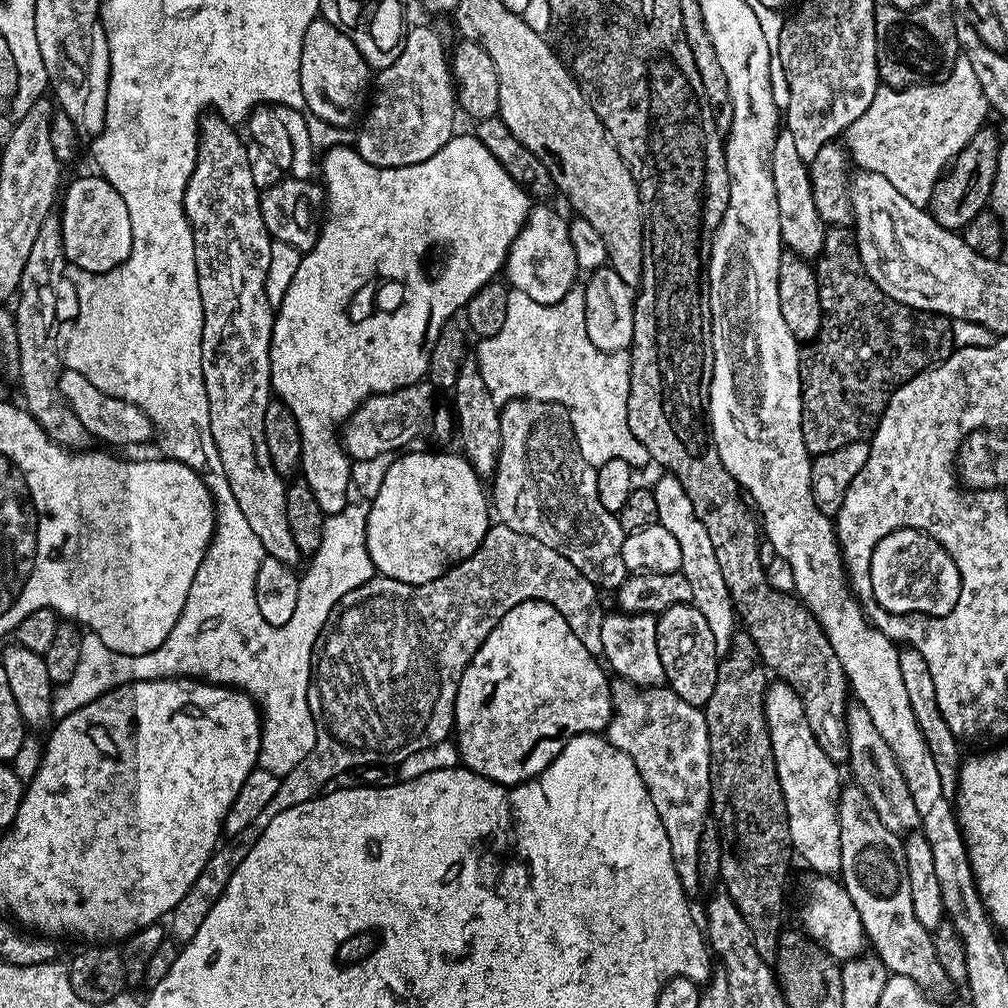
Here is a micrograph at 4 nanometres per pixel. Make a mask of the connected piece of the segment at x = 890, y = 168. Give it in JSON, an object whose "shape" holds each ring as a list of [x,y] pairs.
{"shape":[[[960,54],[949,68],[952,69],[945,80],[937,79],[935,82],[906,88],[877,87],[874,102],[866,106],[866,114],[854,121],[842,136],[851,163],[857,169],[882,174],[882,178],[886,178],[886,182],[890,182],[890,186],[902,194],[902,198],[910,198],[910,202],[921,206],[927,205],[936,181],[940,179],[949,161],[967,146],[972,135],[987,121],[984,119],[990,116],[982,86],[978,86],[978,77],[970,66],[970,58]]]}

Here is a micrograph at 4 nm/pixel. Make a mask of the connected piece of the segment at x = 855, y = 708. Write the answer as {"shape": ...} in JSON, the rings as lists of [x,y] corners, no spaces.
{"shape":[[[859,702],[849,705],[847,712],[848,734],[848,766],[854,776],[855,787],[862,789],[866,794],[876,817],[892,833],[904,836],[914,832],[920,824],[920,815],[917,814],[914,798],[906,778],[898,766],[893,750],[886,743],[886,738],[878,733],[870,712]]]}

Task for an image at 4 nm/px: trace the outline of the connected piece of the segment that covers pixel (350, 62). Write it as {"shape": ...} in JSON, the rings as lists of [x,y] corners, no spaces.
{"shape":[[[317,18],[314,22],[310,22],[306,36],[302,38],[300,89],[304,95],[307,111],[315,119],[332,124],[341,130],[347,129],[347,124],[357,123],[369,99],[370,65],[368,61],[356,49],[352,39],[329,20]]]}

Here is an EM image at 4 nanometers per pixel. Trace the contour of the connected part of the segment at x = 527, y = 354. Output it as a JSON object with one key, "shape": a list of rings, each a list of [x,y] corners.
{"shape":[[[573,290],[565,294],[556,304],[543,304],[542,302],[534,302],[534,298],[530,298],[530,294],[509,291],[508,301],[506,302],[506,323],[502,326],[502,330],[498,330],[498,334],[493,336],[485,336],[479,341],[480,344],[475,345],[474,359],[476,365],[480,367],[482,374],[482,382],[486,382],[486,390],[490,390],[490,394],[496,400],[497,405],[503,406],[509,400],[518,400],[527,398],[530,400],[546,400],[550,404],[563,404],[568,409],[572,418],[572,429],[576,435],[576,445],[580,448],[580,457],[587,464],[592,465],[593,469],[598,469],[610,459],[622,459],[630,464],[633,469],[639,470],[644,463],[649,463],[650,457],[646,446],[642,446],[642,442],[638,442],[638,438],[634,438],[634,434],[628,425],[628,395],[630,394],[630,366],[632,365],[632,357],[627,351],[622,352],[603,352],[598,350],[598,346],[594,346],[594,342],[590,342],[590,338],[586,334],[586,314],[584,313],[584,294],[583,291]]]}

